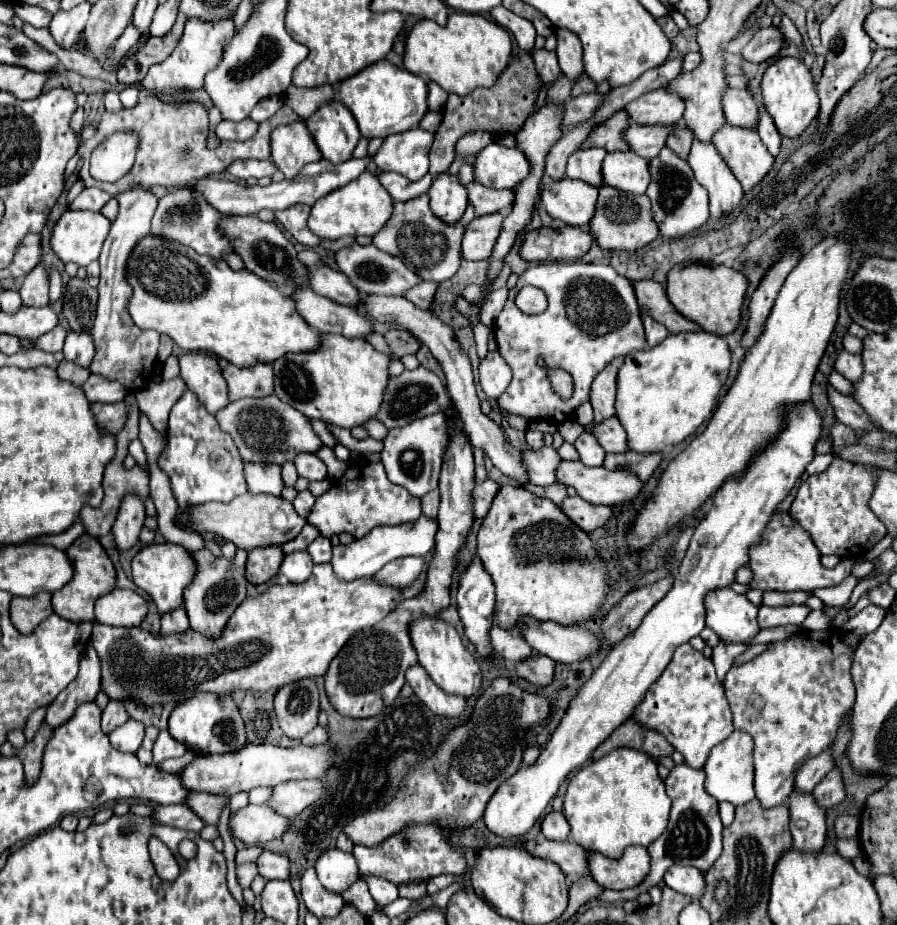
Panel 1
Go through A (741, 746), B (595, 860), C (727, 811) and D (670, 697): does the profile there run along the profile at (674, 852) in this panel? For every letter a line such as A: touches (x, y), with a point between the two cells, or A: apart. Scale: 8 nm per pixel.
A: touches (705, 789)
B: touches (637, 885)
C: touches (719, 815)
D: touches (693, 767)

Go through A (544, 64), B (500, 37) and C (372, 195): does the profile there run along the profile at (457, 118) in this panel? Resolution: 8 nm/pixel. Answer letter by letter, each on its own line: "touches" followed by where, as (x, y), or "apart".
A: touches (535, 69)
B: touches (482, 86)
C: apart

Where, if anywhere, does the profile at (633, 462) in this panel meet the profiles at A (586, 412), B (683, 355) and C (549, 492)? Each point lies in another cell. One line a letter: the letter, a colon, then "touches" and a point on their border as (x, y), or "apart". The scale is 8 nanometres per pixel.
A: apart
B: touches (646, 452)
C: apart

